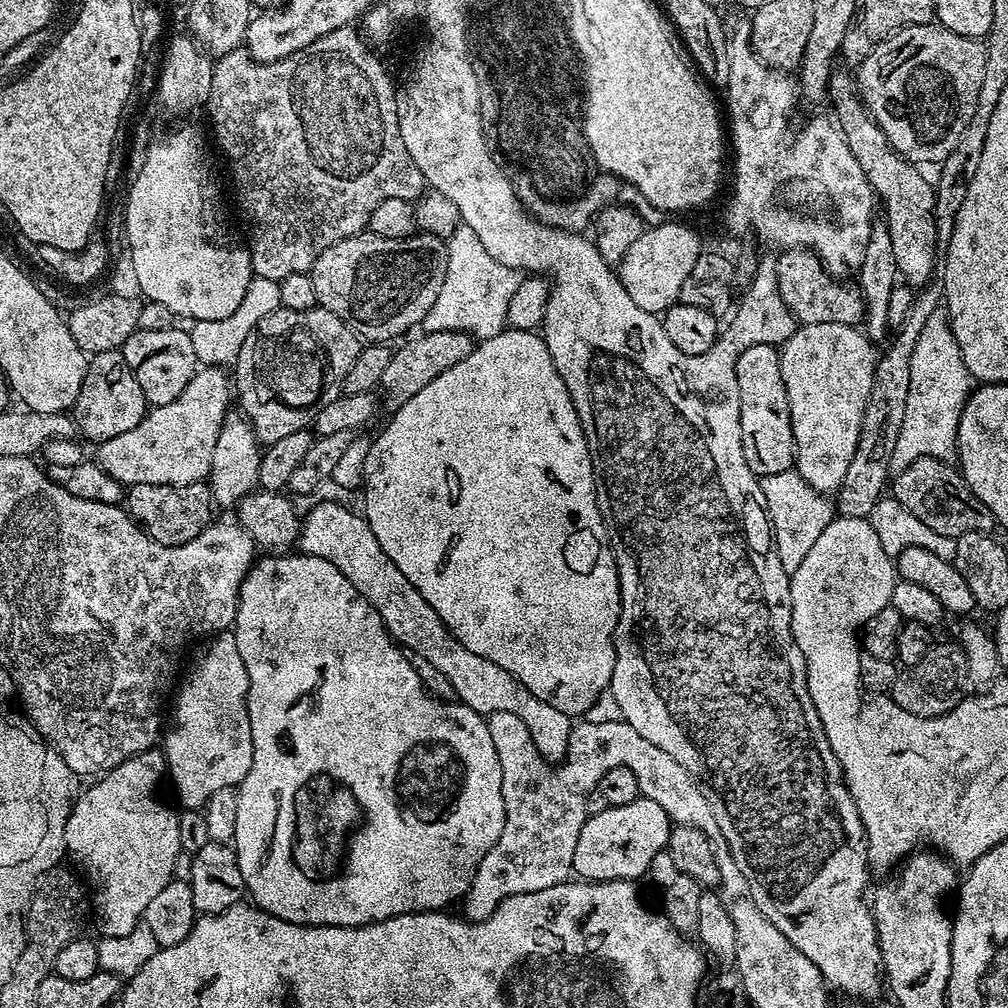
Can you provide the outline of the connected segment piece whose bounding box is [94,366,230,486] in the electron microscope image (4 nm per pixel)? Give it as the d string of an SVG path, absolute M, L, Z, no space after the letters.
M220 366L197 367L194 378L190 378L190 386L174 398L174 402L166 402L166 406L158 406L144 413L142 422L134 426L134 430L126 430L126 434L118 434L118 438L99 441L100 448L94 455L95 463L102 466L120 484L194 484L203 481L210 470L210 462L214 462L214 442L218 442L218 430L222 430L226 414L230 411L230 380L224 377L225 369Z

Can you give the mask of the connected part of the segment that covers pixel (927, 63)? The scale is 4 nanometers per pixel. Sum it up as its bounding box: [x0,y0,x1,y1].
[854,22,986,166]

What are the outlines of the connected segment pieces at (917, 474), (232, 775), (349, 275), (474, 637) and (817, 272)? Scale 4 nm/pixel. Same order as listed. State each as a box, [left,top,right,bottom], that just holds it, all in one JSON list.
[[890,456,994,538],[162,630,254,810],[310,232,446,342],[362,328,620,718],[776,248,864,325]]

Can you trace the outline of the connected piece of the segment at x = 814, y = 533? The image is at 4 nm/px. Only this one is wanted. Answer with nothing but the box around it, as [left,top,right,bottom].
[760,470,834,571]

